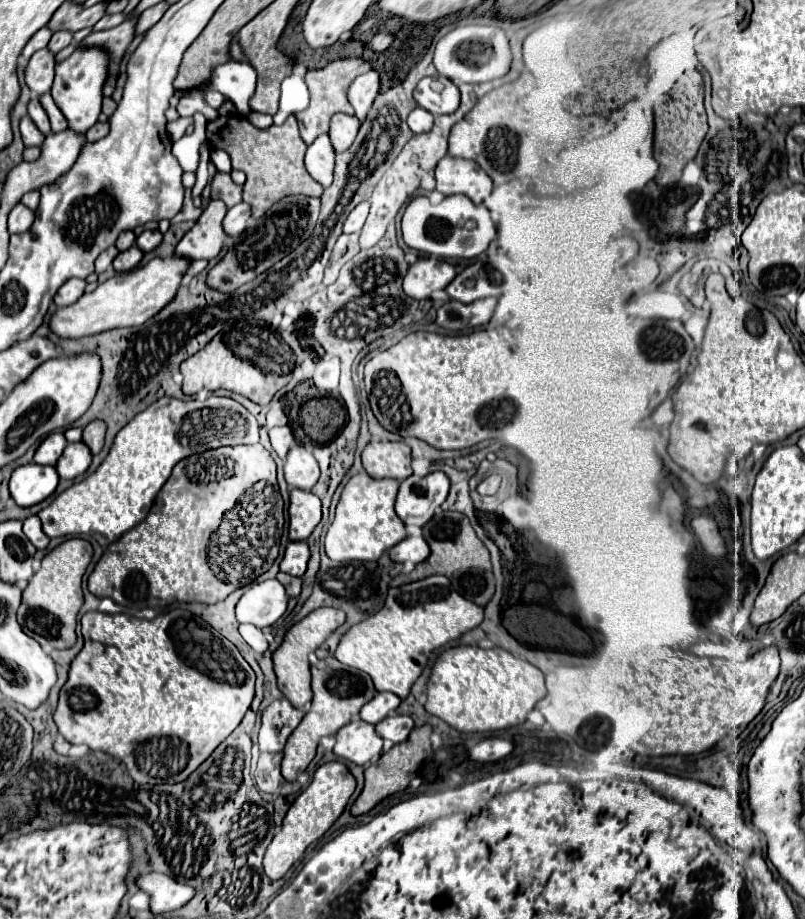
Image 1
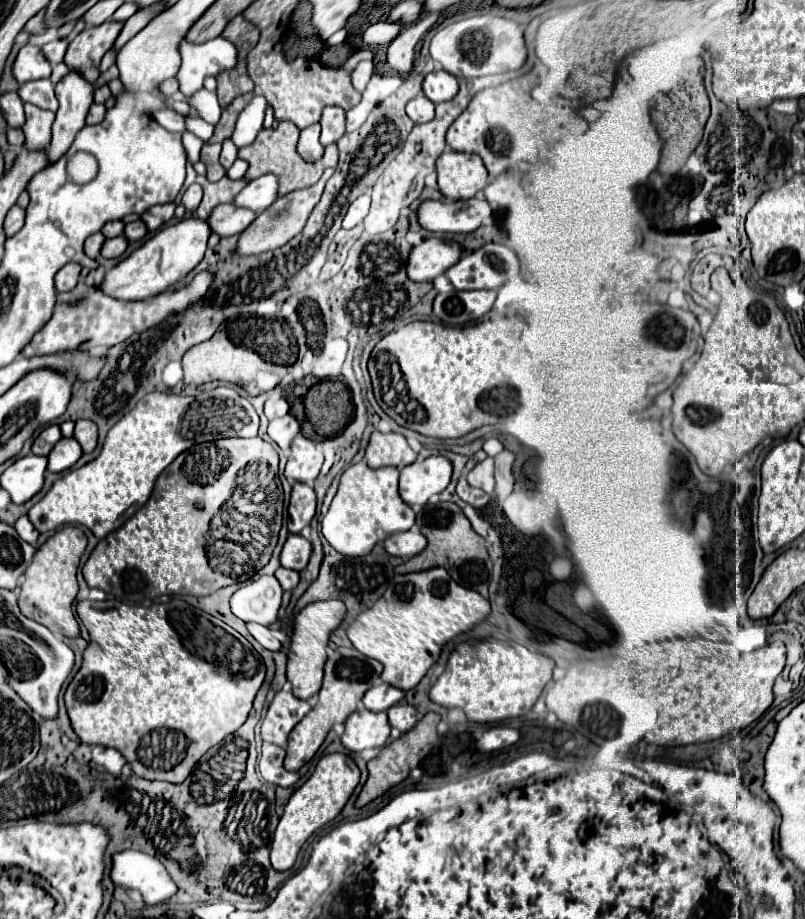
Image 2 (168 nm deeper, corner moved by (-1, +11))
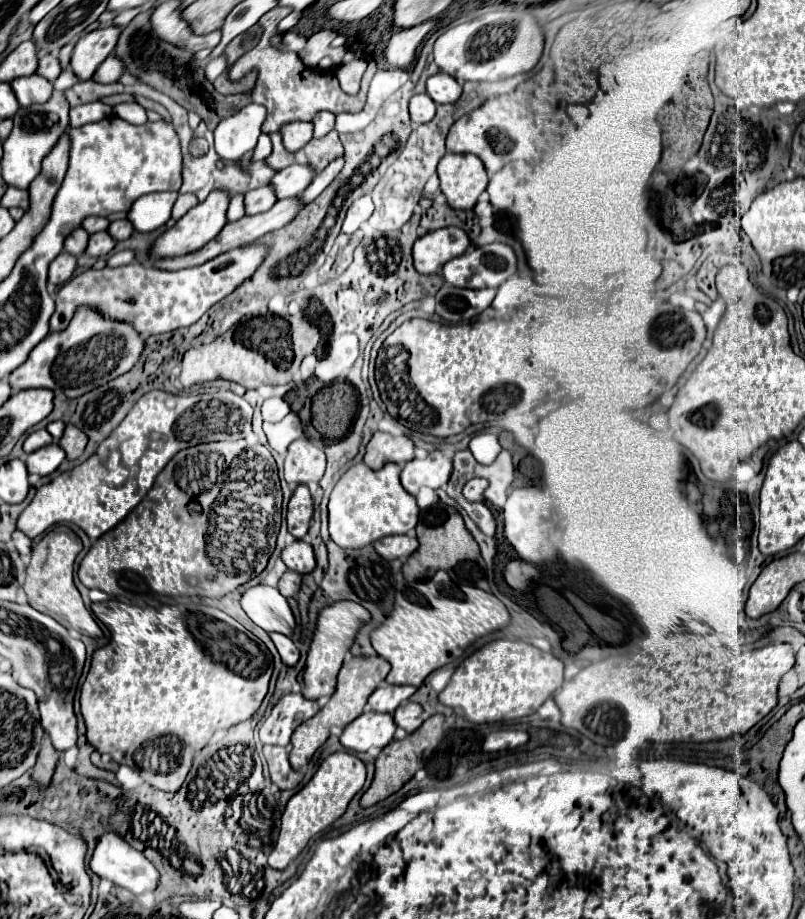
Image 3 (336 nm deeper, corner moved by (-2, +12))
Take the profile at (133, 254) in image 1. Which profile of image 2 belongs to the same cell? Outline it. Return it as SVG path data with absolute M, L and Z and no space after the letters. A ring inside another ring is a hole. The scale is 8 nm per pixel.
M118 236L118 238L106 240L100 254L102 254L104 258L118 258L118 256L124 254L126 248L128 248L128 238L126 238L126 236Z

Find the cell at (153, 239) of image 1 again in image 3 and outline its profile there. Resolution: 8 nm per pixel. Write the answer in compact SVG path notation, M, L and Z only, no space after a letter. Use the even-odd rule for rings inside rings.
M123 219L123 221L113 221L113 223L109 223L109 227L107 227L107 233L109 233L115 241L127 239L127 237L131 235L131 231L133 231L133 225L131 225L127 219Z

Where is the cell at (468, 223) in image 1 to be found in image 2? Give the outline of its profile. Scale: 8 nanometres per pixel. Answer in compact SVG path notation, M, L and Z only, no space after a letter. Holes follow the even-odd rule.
M424 200L418 210L418 224L434 234L470 234L492 214L488 202L468 200Z

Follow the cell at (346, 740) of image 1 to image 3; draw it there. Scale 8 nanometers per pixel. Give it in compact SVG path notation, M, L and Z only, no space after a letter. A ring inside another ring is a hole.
M365 711L345 727L341 745L351 751L369 751L371 747L383 749L389 741L393 741L395 729L397 725L391 715Z

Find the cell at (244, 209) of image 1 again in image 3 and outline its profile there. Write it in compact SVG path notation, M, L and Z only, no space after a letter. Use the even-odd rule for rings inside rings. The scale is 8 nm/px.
M295 163L277 171L271 183L273 187L277 187L277 199L285 199L285 197L301 195L309 187L313 177L315 177L315 169L311 165Z

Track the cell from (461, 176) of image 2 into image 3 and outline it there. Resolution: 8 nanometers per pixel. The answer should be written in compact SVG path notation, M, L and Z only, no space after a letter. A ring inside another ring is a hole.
M445 155L439 161L437 175L441 179L441 191L443 191L443 195L447 197L447 203L453 209L473 209L477 199L479 199L479 195L485 191L487 181L489 181L487 177L475 177L475 163L471 163L471 159L449 157L449 155Z

